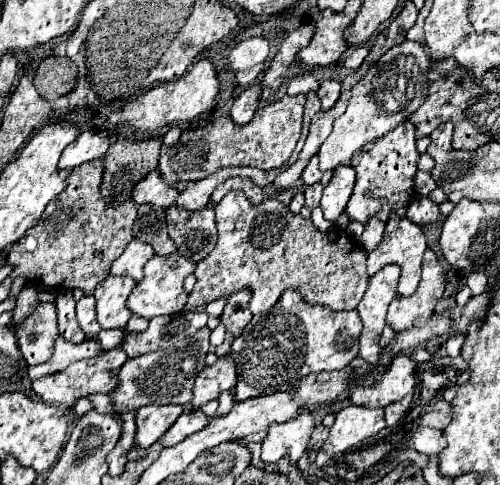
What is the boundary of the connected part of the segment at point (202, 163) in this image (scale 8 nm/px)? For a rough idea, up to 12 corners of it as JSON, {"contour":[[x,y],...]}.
{"contour":[[285,95],[247,125],[219,117],[161,147],[165,181],[223,167],[281,167],[305,99]]}

